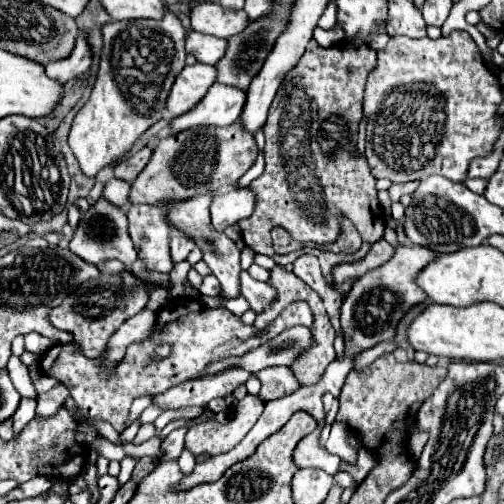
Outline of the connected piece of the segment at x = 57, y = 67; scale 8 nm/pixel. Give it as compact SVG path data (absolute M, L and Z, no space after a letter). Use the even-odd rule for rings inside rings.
M81 32L71 56L67 60L49 62L45 66L45 72L53 80L59 80L59 84L67 84L69 80L75 80L75 78L83 76L89 70L89 66L91 66L91 50L89 50L87 40L85 40L85 36Z

